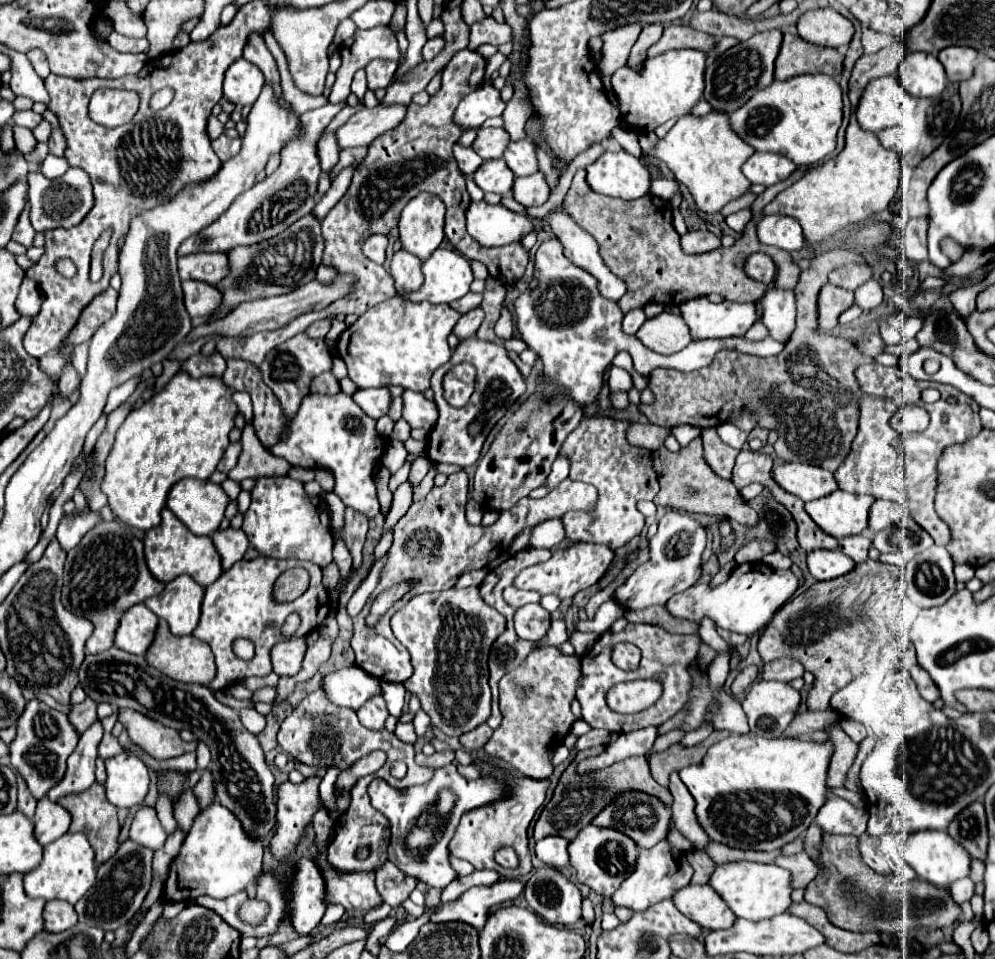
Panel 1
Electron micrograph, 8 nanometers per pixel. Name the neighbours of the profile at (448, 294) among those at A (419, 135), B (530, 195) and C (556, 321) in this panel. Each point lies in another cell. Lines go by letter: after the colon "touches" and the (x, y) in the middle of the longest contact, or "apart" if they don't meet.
A: touches (462, 254)
B: apart
C: apart

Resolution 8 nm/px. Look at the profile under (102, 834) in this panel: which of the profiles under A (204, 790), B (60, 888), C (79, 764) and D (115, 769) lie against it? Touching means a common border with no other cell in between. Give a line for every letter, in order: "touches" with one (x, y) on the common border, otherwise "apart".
A: apart
B: touches (88, 841)
C: touches (76, 792)
D: touches (109, 800)

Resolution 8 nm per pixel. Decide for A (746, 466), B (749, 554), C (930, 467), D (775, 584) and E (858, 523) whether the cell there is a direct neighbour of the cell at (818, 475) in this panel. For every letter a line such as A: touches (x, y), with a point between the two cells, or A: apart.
A: touches (773, 478)
B: apart
C: touches (836, 480)
D: apart
E: touches (822, 496)

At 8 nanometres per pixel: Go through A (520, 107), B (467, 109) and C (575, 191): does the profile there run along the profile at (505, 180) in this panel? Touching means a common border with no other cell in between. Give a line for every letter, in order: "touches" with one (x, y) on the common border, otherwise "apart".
A: apart
B: apart
C: apart

